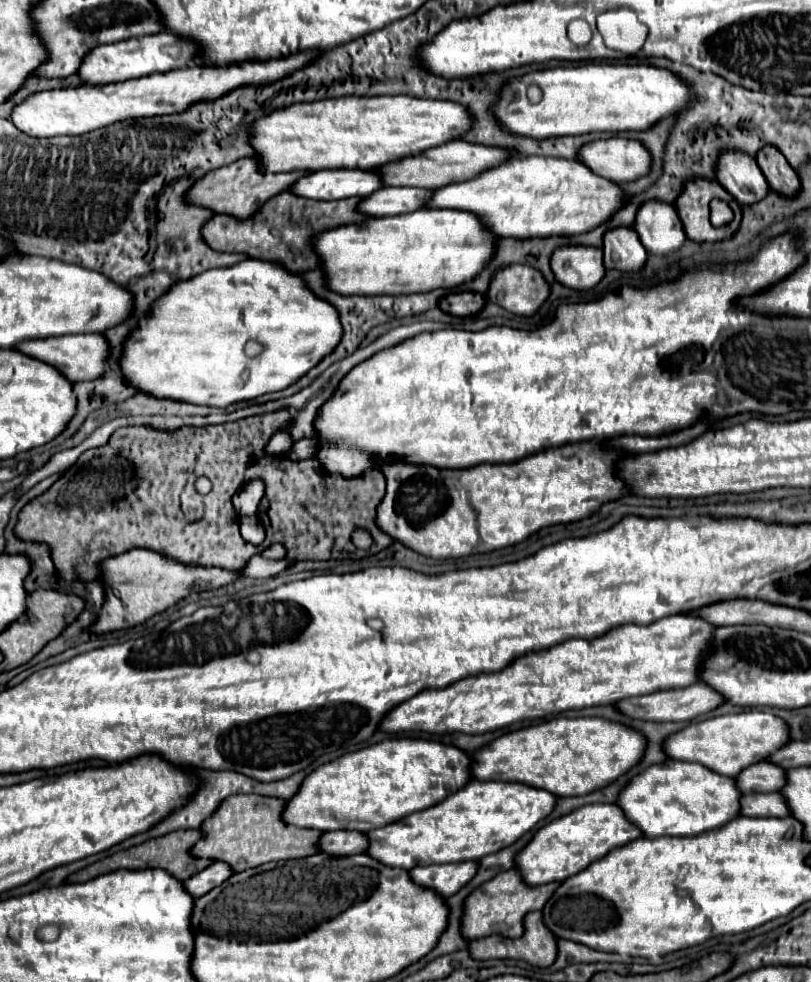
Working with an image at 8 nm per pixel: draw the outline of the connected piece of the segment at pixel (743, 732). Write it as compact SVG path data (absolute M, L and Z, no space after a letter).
M749 711L739 715L721 715L689 725L679 733L673 733L665 741L665 753L671 759L697 761L709 769L715 769L717 773L721 771L721 775L737 777L745 767L765 761L773 751L789 743L791 741L789 733L791 733L789 725L781 717L771 713Z

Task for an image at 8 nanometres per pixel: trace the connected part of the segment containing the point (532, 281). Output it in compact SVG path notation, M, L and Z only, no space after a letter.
M509 265L493 277L487 299L511 313L533 315L547 301L549 293L551 287L541 271L529 265Z

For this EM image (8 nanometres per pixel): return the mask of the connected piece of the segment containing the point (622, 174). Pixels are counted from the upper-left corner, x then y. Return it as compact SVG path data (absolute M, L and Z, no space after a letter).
M627 137L591 141L581 147L579 159L601 177L615 183L629 183L645 177L653 165L651 151L641 141Z

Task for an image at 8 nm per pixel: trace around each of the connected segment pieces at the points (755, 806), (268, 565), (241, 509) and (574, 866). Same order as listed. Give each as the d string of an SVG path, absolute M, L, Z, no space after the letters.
M749 793L741 799L741 815L747 817L787 817L791 813L781 793Z
M261 553L253 555L253 559L249 559L249 563L239 571L239 577L245 579L245 577L253 577L253 579L259 579L259 577L271 577L271 575L277 575L277 573L283 572L283 569L292 563L288 558L280 561L263 559Z
M253 479L245 483L235 495L233 495L233 507L239 515L251 517L257 513L257 505L265 493L265 483L261 479Z
M583 805L539 829L535 837L523 847L523 851L519 851L517 867L521 869L525 883L543 885L551 881L565 881L587 869L593 861L605 857L609 851L623 847L639 837L643 837L641 829L625 817L619 805Z

